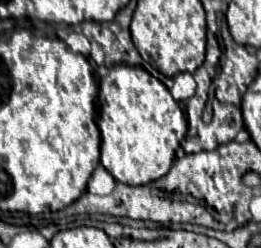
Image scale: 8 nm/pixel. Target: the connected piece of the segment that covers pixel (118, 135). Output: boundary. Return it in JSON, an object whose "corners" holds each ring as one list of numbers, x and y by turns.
{"corners":[[117,64,99,84,99,132,101,164,113,178,127,186,143,186,165,176,173,164,175,150,187,134,187,120,165,84,141,66]]}

